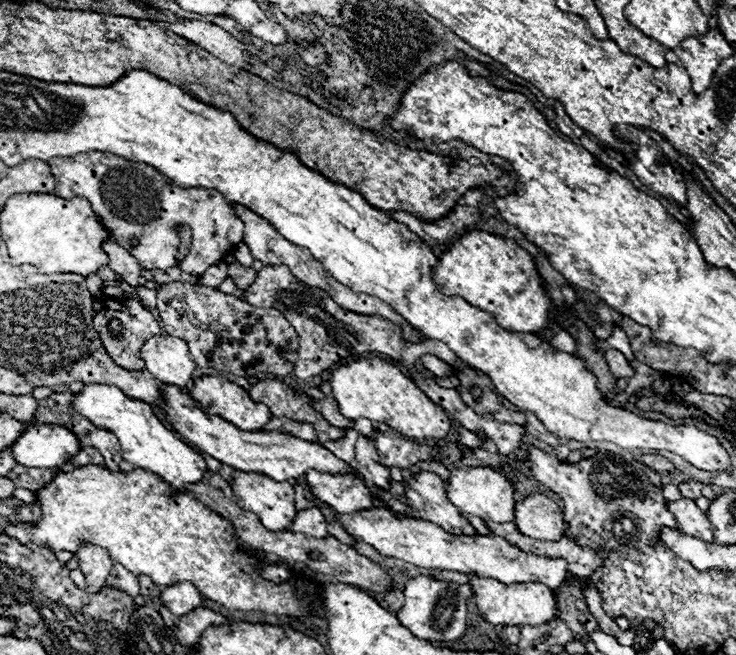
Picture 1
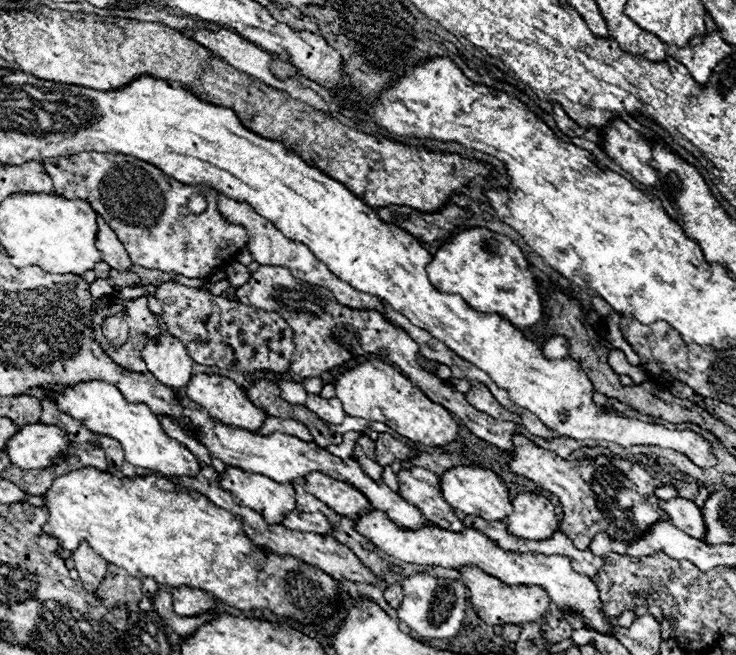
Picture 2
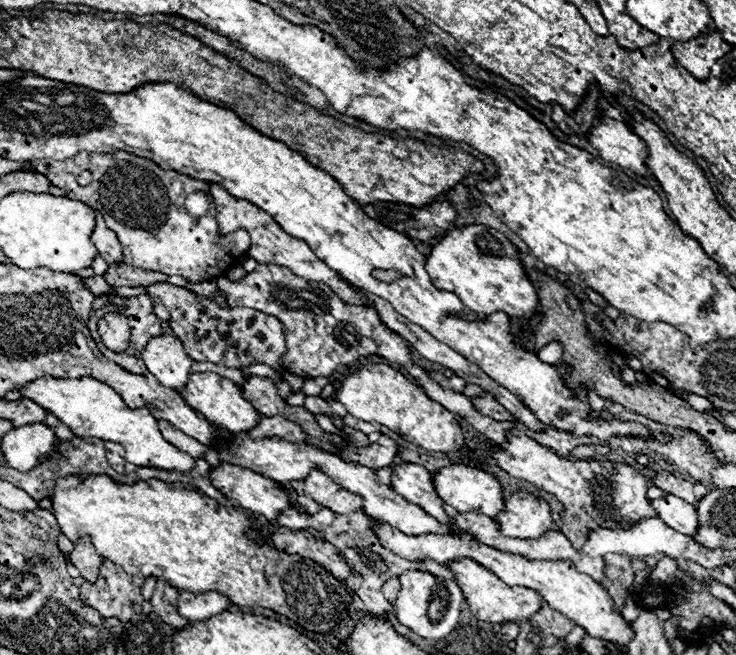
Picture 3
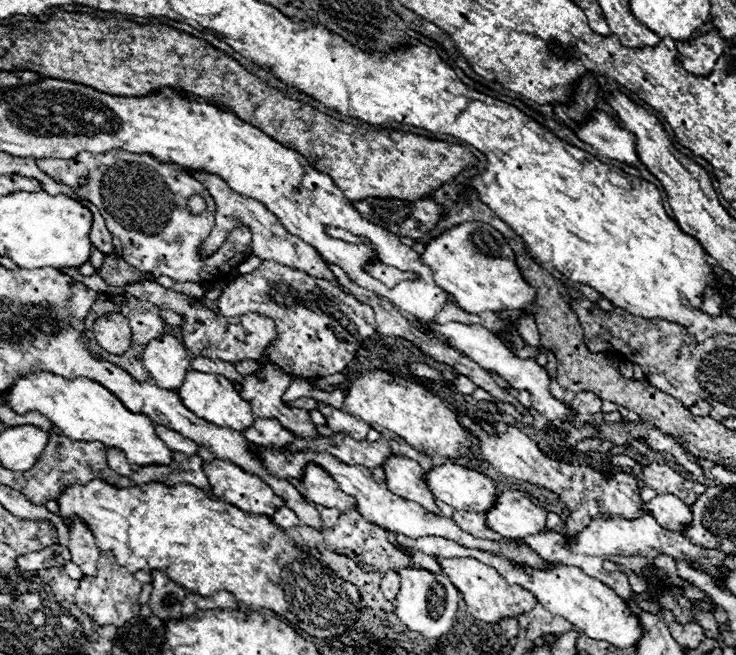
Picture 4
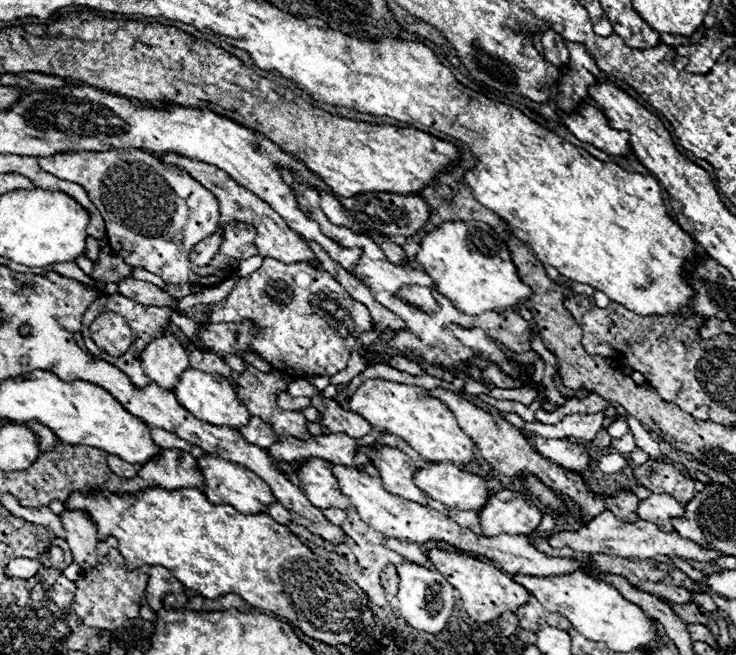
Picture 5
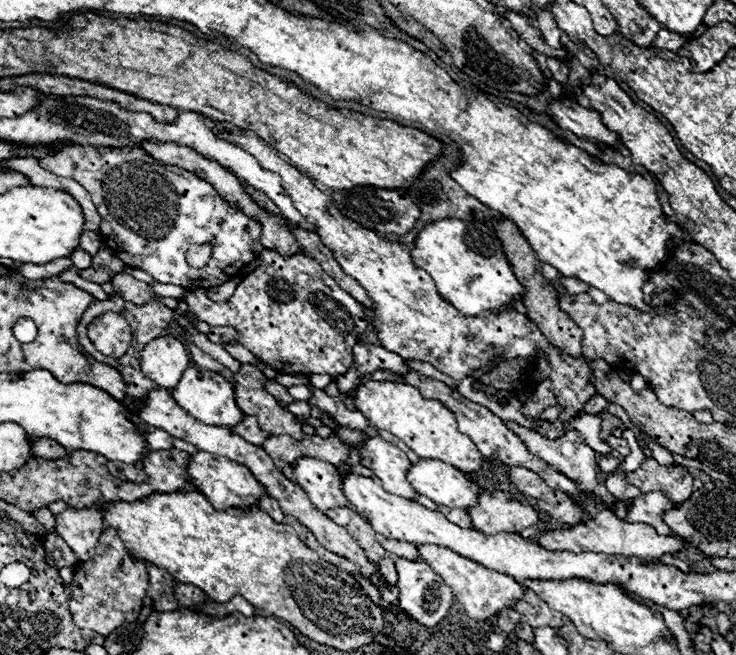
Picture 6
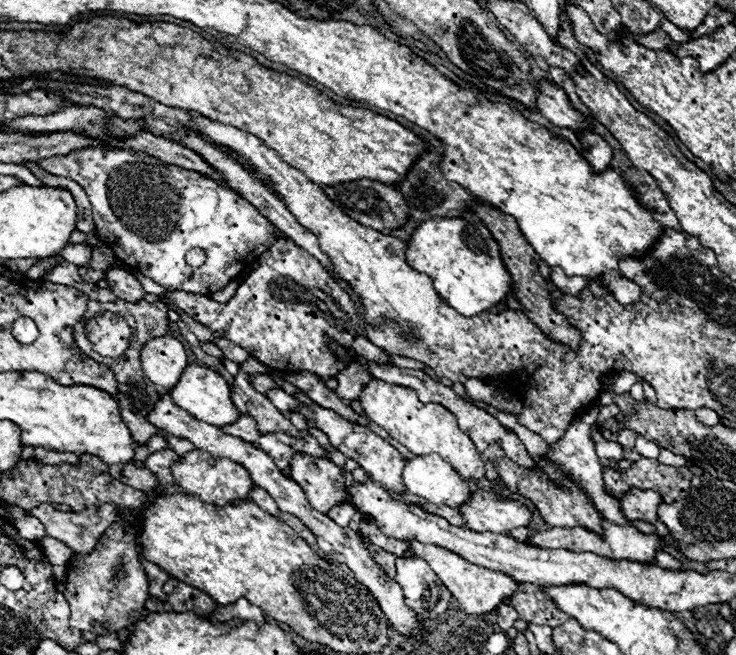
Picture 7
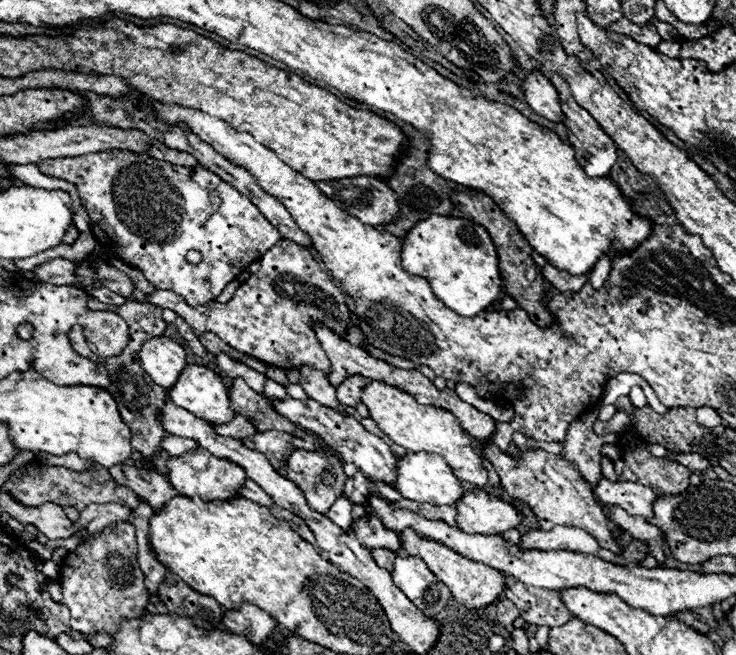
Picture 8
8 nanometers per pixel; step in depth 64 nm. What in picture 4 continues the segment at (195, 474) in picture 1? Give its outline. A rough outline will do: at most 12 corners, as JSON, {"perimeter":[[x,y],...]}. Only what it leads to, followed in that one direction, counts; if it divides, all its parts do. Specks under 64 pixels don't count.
{"perimeter":[[22,378],[8,404],[72,440],[100,440],[138,466],[172,450],[146,414],[90,378]]}

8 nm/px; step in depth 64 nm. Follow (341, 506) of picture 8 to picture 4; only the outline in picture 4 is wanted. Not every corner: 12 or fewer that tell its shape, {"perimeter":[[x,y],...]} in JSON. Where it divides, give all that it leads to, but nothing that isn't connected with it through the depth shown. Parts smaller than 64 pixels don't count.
{"perimeter":[[320,506],[320,520],[324,528],[334,526],[340,518],[336,508]]}

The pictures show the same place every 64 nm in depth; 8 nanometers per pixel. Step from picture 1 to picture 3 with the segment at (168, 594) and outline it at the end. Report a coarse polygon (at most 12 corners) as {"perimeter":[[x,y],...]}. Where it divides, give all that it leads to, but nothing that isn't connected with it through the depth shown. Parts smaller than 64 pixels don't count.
{"perimeter":[[180,590],[176,608],[188,620],[224,612],[228,598]]}

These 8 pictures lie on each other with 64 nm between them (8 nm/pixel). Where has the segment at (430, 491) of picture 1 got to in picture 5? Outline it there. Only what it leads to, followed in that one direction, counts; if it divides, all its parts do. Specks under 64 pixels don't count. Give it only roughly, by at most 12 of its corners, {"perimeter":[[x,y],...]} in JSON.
{"perimeter":[[378,444],[372,464],[388,492],[428,506],[414,484],[418,466],[398,448]]}

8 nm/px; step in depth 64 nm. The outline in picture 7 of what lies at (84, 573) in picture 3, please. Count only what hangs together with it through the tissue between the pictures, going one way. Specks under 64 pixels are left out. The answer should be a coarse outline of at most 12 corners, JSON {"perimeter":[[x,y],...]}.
{"perimeter":[[38,506],[48,536],[76,554],[90,554],[116,522],[118,506],[58,512]]}

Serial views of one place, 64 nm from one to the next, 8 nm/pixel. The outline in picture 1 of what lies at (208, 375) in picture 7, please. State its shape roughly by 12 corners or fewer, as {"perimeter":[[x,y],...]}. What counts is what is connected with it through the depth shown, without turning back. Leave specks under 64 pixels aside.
{"perimeter":[[202,376],[190,398],[240,430],[262,430],[268,406],[224,376]]}

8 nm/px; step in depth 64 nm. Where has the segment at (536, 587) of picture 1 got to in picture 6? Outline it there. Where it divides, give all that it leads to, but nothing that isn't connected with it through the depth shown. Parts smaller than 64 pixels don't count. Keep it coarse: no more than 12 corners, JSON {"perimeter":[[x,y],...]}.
{"perimeter":[[442,546],[420,558],[474,620],[514,608],[524,588]]}

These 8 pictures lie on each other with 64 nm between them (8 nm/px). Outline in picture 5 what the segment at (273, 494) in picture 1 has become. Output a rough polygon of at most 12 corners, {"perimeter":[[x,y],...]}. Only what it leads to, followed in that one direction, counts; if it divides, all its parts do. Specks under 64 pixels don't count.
{"perimeter":[[212,454],[198,458],[214,504],[266,512],[278,502],[256,474]]}

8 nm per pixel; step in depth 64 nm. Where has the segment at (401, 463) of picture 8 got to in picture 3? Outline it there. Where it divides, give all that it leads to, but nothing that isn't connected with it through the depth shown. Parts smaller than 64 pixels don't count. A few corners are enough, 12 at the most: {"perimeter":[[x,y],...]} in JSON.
{"perimeter":[[478,468],[434,474],[438,496],[458,512],[496,518],[506,506],[500,482]]}

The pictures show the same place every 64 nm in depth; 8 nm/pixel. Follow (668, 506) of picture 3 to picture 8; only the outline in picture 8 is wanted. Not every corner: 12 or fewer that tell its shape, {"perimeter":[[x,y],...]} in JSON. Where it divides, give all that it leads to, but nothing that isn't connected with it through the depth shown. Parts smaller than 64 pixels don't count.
{"perimeter":[[600,478],[594,494],[630,516],[654,516],[658,494],[634,482]]}

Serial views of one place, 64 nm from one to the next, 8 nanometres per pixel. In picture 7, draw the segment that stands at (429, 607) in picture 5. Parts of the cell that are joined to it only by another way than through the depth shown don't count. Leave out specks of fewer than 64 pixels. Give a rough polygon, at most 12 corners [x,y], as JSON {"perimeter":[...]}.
{"perimeter":[[396,558],[396,582],[420,620],[452,600],[422,558]]}

